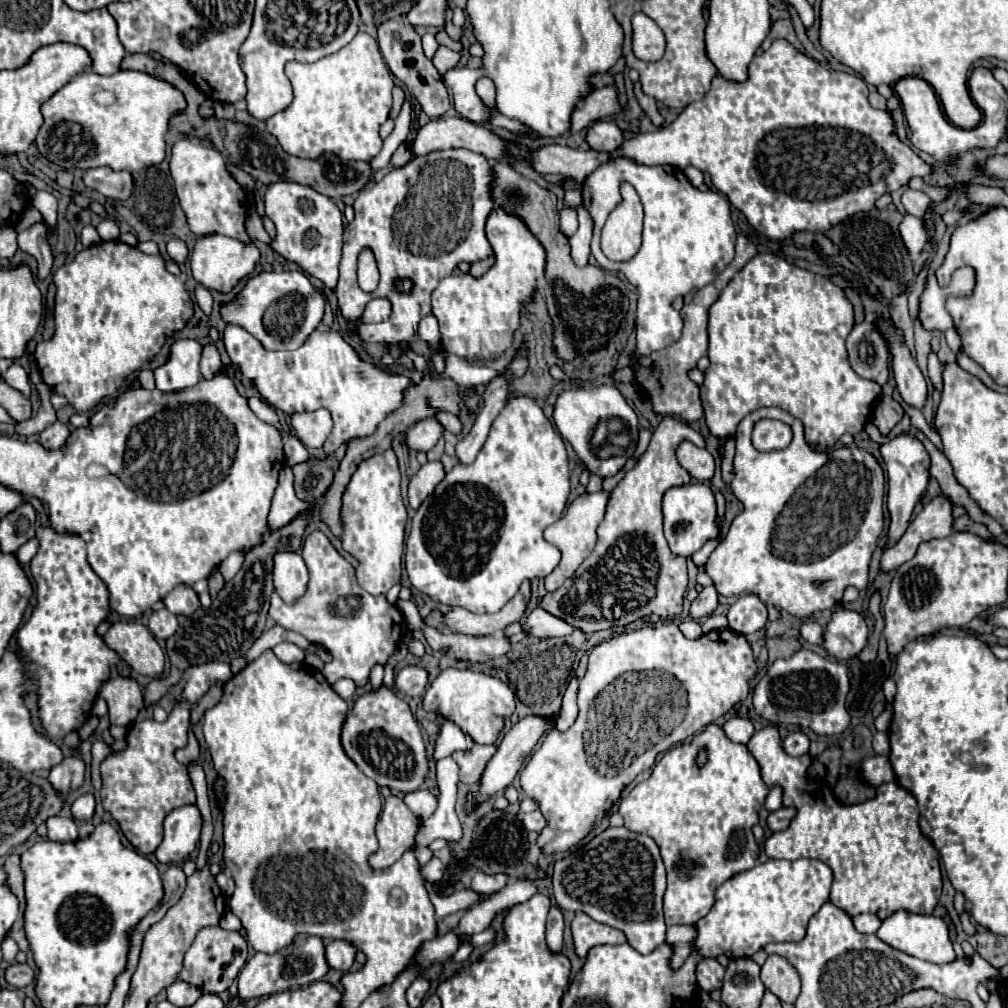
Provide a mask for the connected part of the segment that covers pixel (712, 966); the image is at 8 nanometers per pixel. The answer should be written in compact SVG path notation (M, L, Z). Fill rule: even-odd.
M705 959L697 965L697 983L707 993L721 989L723 975L725 975L725 969L719 965L717 959Z

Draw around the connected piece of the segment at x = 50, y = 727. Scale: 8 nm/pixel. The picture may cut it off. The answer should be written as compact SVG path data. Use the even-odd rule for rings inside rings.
M51 527L37 529L39 551L31 559L29 571L35 583L37 605L31 619L17 631L17 657L25 669L25 695L31 685L37 685L39 695L39 725L49 735L49 739L63 739L67 733L77 731L91 715L91 707L99 695L99 687L109 679L111 667L121 661L121 657L109 649L103 637L97 635L97 627L109 617L109 591L103 579L87 563L87 543L75 533L57 533Z

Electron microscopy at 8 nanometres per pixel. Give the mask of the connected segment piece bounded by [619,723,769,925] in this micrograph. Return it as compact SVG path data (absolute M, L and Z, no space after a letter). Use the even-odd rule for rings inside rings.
M711 723L691 741L669 749L653 767L647 781L641 781L619 805L625 819L625 829L649 835L661 849L661 859L667 867L667 891L663 897L663 911L667 925L691 925L705 917L713 905L713 895L733 875L755 867L759 845L753 837L753 827L759 823L759 809L765 805L769 787L761 777L759 763L749 753L747 745L733 743L721 725ZM699 749L707 751L705 765L697 765Z

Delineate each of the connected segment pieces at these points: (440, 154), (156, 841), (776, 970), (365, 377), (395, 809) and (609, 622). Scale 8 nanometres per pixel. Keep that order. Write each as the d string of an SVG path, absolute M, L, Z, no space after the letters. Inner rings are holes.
M463 117L433 119L419 129L415 141L411 143L411 151L425 157L417 157L407 165L393 169L379 183L357 195L353 203L355 219L343 233L343 257L339 265L341 275L337 285L339 309L345 319L361 317L371 299L389 299L393 303L393 315L377 325L359 325L359 337L363 341L399 347L417 339L419 321L431 313L433 289L443 277L453 273L457 263L475 263L493 255L485 237L485 221L493 211L489 195L493 173L489 161L509 163L525 155L523 147L507 149L505 143L489 129L483 129ZM363 247L373 249L381 271L379 287L373 293L365 293L357 285L357 255ZM401 279L411 279L413 287L409 293L395 289L395 281Z
M203 663L187 669L187 683L181 693L181 699L169 713L165 723L157 721L137 721L127 733L127 747L119 753L109 755L101 763L101 805L121 827L127 841L143 855L151 855L163 841L163 819L183 805L195 803L195 789L191 783L191 767L195 761L181 765L175 759L175 749L187 747L189 717L197 701L209 691L217 681L231 679L233 673L227 663Z
M769 955L769 959L761 967L761 981L781 1001L795 1003L795 999L799 995L801 981L799 981L795 967L785 957Z
M227 325L223 341L231 361L239 365L243 377L255 383L259 395L265 397L273 409L293 415L323 407L331 413L335 425L323 447L327 453L335 453L341 443L353 437L367 437L373 433L385 415L401 405L403 391L409 385L409 379L403 375L391 375L371 363L363 363L337 331L313 331L295 351L267 351L261 341L239 325Z
M387 797L379 823L377 823L377 839L379 851L371 855L369 863L375 869L385 869L393 865L405 849L413 847L415 833L419 829L419 819L409 811L409 807L399 797Z
M663 417L635 469L627 471L609 493L605 519L597 527L597 545L591 555L579 565L573 577L541 599L541 607L547 613L561 617L583 633L629 625L653 613L663 619L681 613L687 589L687 559L671 553L663 537L661 515L663 493L689 483L689 473L675 457L675 449L681 441L705 447L703 437L687 423Z

